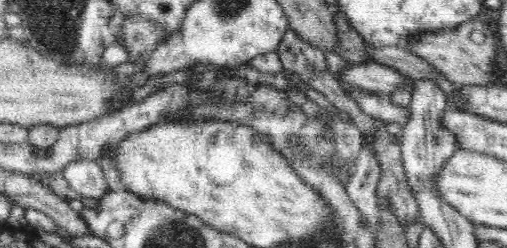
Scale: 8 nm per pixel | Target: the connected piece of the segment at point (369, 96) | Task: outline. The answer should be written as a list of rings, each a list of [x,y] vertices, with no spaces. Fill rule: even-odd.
[[[338,79],[338,81],[342,85],[344,93],[353,99],[361,107],[361,110],[364,110],[369,116],[386,123],[395,122],[405,126],[410,115],[409,107],[396,105],[390,97],[383,97],[377,93],[363,90],[353,83],[343,83],[341,79]]]

